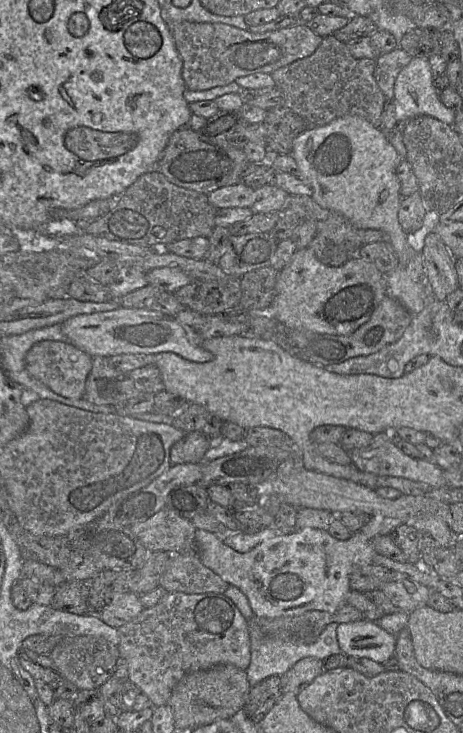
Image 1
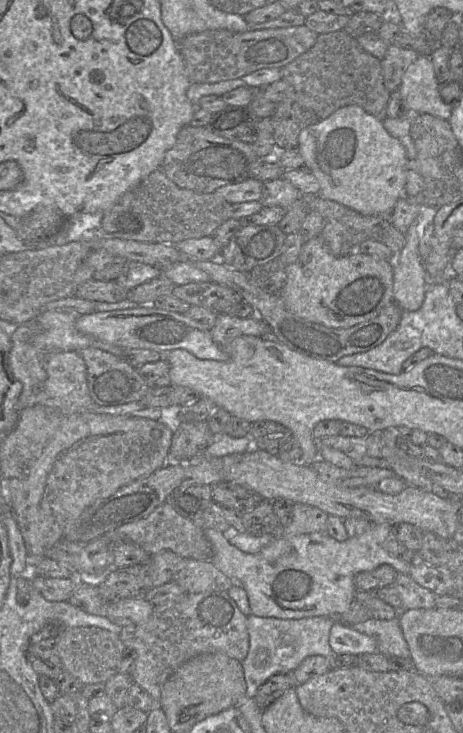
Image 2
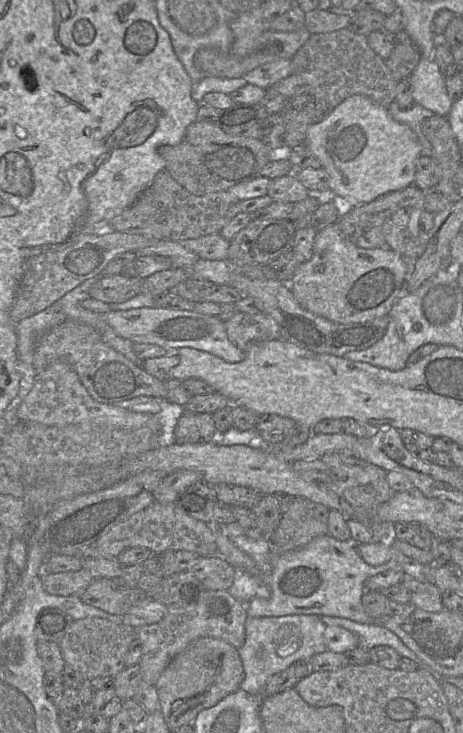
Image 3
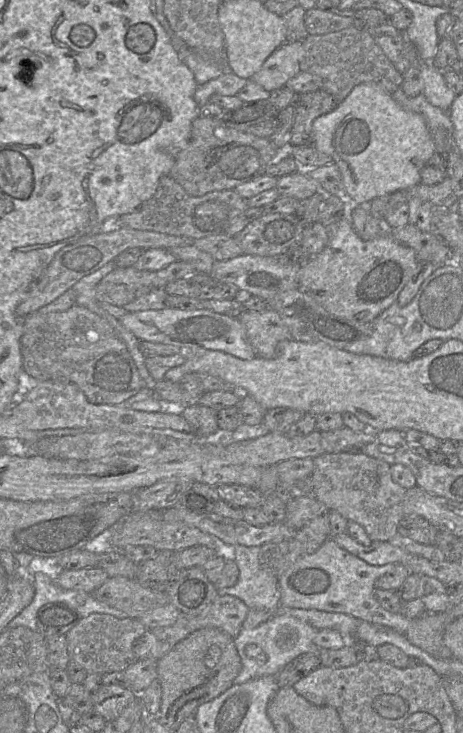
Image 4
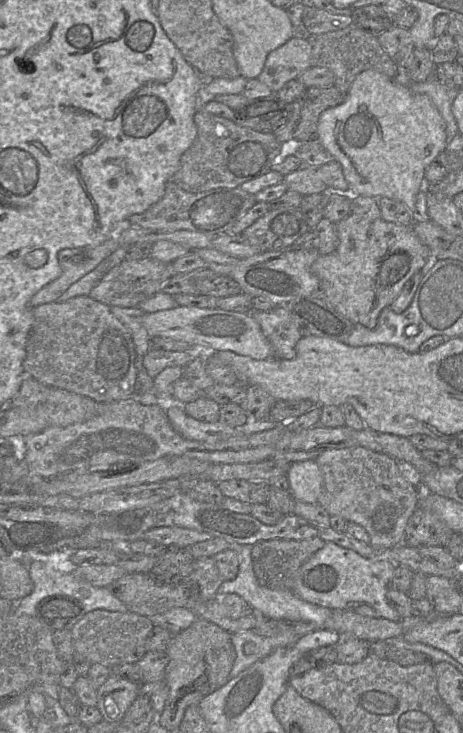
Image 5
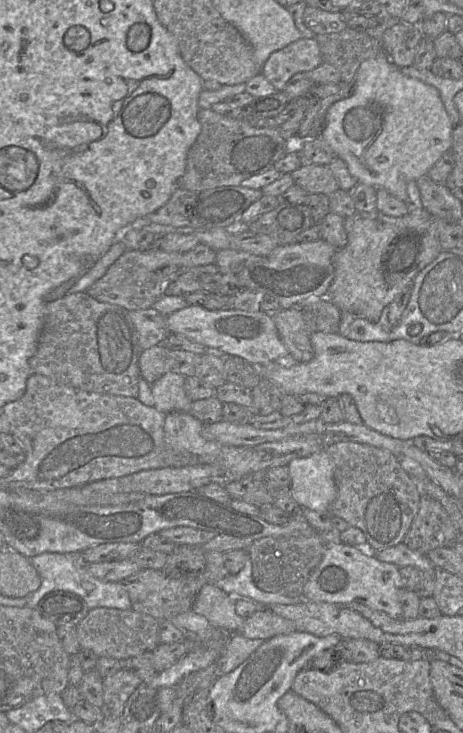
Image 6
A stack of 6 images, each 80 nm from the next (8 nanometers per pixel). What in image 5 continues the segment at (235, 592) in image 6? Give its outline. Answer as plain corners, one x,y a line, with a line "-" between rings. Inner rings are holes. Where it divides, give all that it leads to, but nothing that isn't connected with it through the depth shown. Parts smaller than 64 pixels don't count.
250,545
239,546
239,550
236,550
240,556
238,575
233,580
222,581
219,586
219,593
239,595
252,606
256,613
267,618
315,623
320,625
319,629
321,629
323,623
331,616
332,609
306,602
292,590
272,590
261,586
254,573
251,550
252,546

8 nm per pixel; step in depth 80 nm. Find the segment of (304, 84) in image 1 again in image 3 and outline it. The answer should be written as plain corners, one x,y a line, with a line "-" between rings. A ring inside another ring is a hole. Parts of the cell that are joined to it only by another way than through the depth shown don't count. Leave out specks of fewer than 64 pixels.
349,28
329,33
312,34
291,59
291,70
293,75
300,76
308,84
309,93
304,94
312,94
324,100
332,110
353,95
363,95
388,109
395,100
399,83
393,78
385,60
371,49
367,36
356,34

